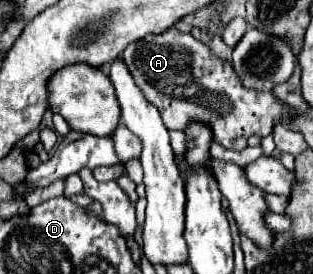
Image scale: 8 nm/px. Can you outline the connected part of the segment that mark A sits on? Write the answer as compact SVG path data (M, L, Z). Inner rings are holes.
M174 27L130 43L122 55L132 77L146 93L146 99L162 113L168 129L184 131L190 123L204 123L210 127L216 143L226 149L242 151L250 135L266 137L274 123L290 113L290 109L282 109L270 93L246 89L232 63L214 55L206 43L194 39L190 33L182 33Z

